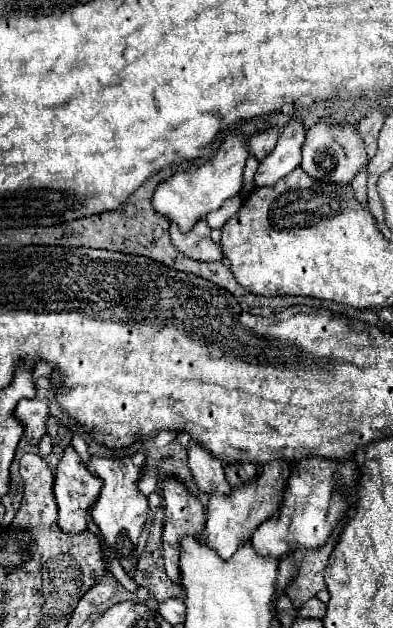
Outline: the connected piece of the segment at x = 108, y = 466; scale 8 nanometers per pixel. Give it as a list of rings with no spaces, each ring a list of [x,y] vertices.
[[[136,452],[134,456],[120,458],[120,460],[110,460],[110,458],[98,458],[96,456],[88,462],[88,470],[104,482],[100,496],[92,506],[92,518],[94,518],[94,522],[100,530],[106,546],[114,554],[118,554],[118,556],[122,554],[120,556],[122,566],[136,566],[136,562],[138,562],[136,546],[138,546],[138,536],[140,536],[140,532],[144,528],[144,522],[146,522],[146,512],[148,512],[148,500],[136,488],[144,460],[146,460],[144,452]]]

